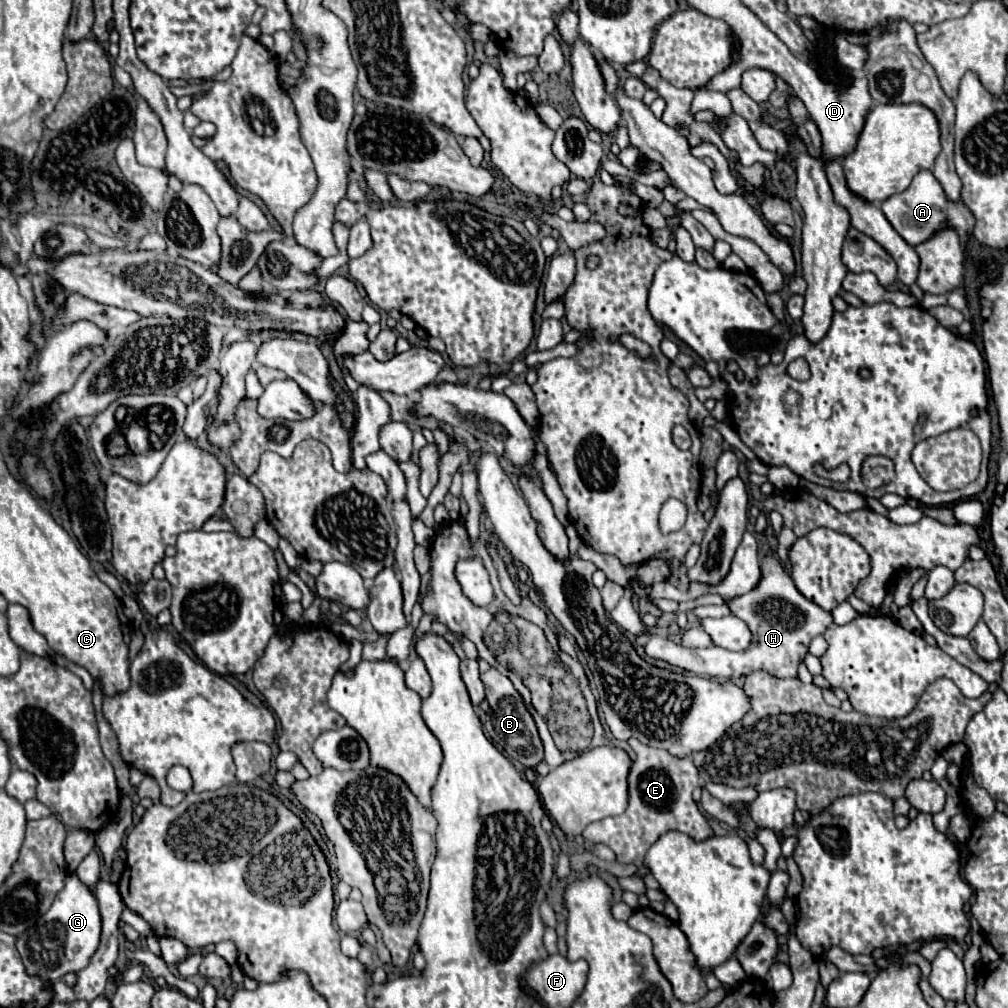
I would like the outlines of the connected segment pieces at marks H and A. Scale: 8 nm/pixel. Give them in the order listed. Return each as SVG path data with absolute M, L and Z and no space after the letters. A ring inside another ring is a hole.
M775 556L761 560L763 578L759 586L743 596L729 600L731 612L745 620L753 632L753 644L743 652L731 652L725 648L685 648L663 636L651 634L645 654L655 660L663 660L677 668L683 668L697 676L719 676L719 678L741 678L755 670L765 670L777 678L797 678L799 660L807 654L809 642L823 634L831 624L831 614L807 600L793 584L787 570L779 564Z
M921 170L919 174L915 174L909 188L903 190L901 194L889 196L883 202L881 210L887 216L887 220L891 222L891 226L897 230L897 234L911 246L923 244L925 240L929 240L931 236L935 236L937 232L945 230L945 228L955 230L965 244L975 226L975 218L973 218L971 210L965 206L965 202L963 200L951 202L931 170Z

